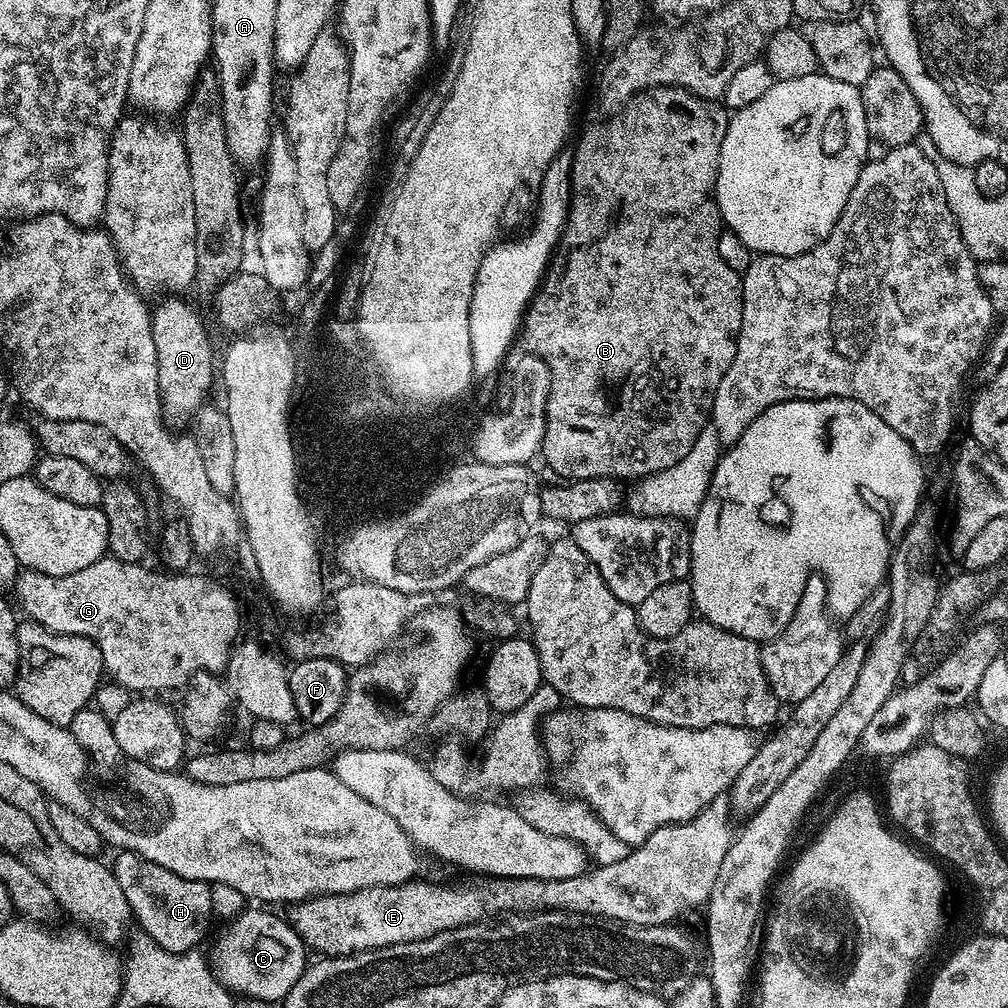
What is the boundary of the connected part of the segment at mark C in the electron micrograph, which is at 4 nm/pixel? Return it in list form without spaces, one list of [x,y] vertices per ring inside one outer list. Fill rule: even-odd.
[[[260,906],[252,907],[256,908],[245,907],[229,923],[232,925],[217,938],[216,945],[212,948],[212,956],[210,952],[210,967],[217,980],[233,993],[239,994],[241,992],[244,998],[253,1000],[280,1002],[283,1001],[286,993],[292,989],[294,982],[298,982],[298,978],[304,973],[306,949],[304,943],[298,938],[296,931],[292,929],[291,924],[283,915],[275,916],[272,912],[263,912],[260,909],[263,907]]]

